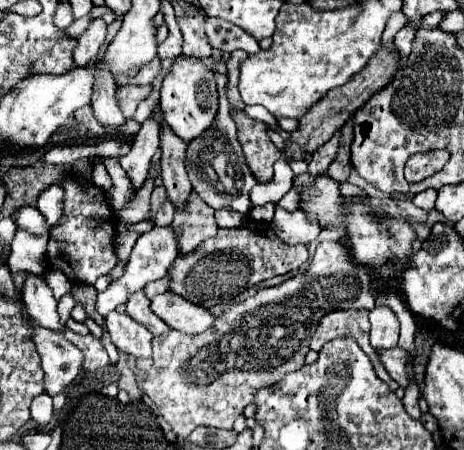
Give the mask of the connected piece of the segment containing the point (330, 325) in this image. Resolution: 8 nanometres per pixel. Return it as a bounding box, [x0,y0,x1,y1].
[310,310,374,356]

